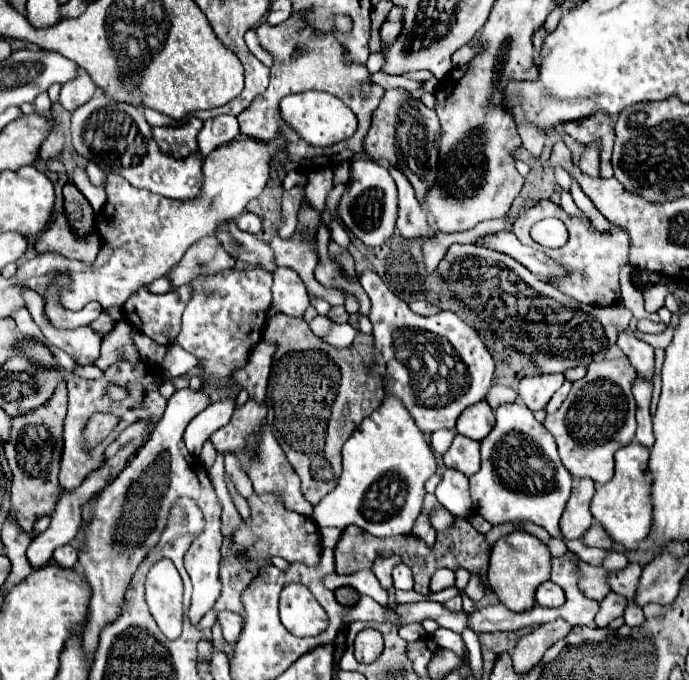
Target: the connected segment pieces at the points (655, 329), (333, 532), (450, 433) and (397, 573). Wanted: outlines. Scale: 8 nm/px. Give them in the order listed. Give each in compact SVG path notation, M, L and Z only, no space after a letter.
M638 320L638 326L636 326L636 330L640 330L640 332L644 332L644 334L658 334L658 332L662 332L666 326L660 322L660 324L656 324L656 322L652 322L652 320Z
M320 528L318 532L320 532L320 542L324 548L334 548L340 534L342 534L340 528Z
M436 430L436 432L432 434L432 442L430 442L432 450L434 450L436 454L444 454L444 450L448 450L448 446L452 444L454 436L456 436L454 430Z
M398 564L392 570L392 580L394 580L394 588L398 590L412 590L412 572L406 564Z

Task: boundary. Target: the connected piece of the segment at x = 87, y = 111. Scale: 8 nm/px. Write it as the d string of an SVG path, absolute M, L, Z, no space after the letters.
M102 90L72 114L72 144L80 156L96 162L104 172L112 170L114 174L124 176L136 188L146 188L174 200L200 198L204 182L202 154L194 152L182 160L164 154L154 142L152 128L140 108L116 102L102 94Z

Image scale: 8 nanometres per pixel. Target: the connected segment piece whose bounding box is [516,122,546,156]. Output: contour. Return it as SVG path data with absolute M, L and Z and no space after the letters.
M516 122L518 132L522 136L522 146L526 150L530 150L534 156L540 156L542 146L544 146L544 134L540 134L540 130L532 130L532 126L528 126L528 122Z

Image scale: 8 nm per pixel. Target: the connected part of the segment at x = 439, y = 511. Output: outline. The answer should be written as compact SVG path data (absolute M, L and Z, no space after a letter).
M436 504L436 508L434 508L432 514L430 514L430 522L432 522L432 526L434 526L436 530L446 530L448 526L452 526L454 516L452 516L442 504Z

